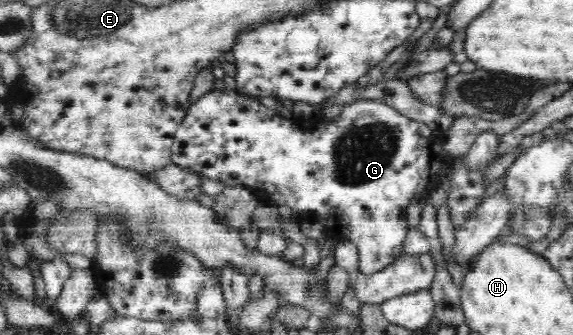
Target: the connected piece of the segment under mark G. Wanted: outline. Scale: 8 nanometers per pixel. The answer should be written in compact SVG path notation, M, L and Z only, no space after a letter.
M213 89L208 93L200 96L200 98L190 105L182 124L179 124L178 130L175 132L175 139L173 142L173 156L172 161L174 161L175 166L181 168L181 170L186 170L186 172L192 172L193 174L202 174L206 178L212 178L212 180L222 180L226 182L230 187L246 187L248 190L254 190L262 196L262 200L266 202L272 202L273 206L288 206L292 208L293 212L296 212L296 218L301 219L304 210L314 210L318 216L317 220L320 220L324 227L328 229L334 229L336 235L356 244L359 253L359 273L370 275L371 273L376 273L382 271L387 265L393 264L398 258L403 256L403 248L405 244L406 236L409 232L408 220L406 219L406 208L410 204L410 200L416 196L416 194L422 194L422 190L432 190L436 184L438 184L438 176L442 174L444 168L452 168L454 170L454 176L452 176L452 194L448 196L449 212L451 221L456 228L462 228L470 220L472 212L480 206L480 200L482 200L482 195L486 192L490 181L486 177L487 166L494 164L496 158L486 162L482 168L469 171L463 165L462 155L452 155L451 153L446 153L443 149L445 135L438 134L437 129L432 129L427 124L412 120L410 117L404 116L398 110L385 105L384 102L374 101L374 100L355 100L354 102L349 102L345 104L342 108L342 112L338 116L334 117L334 120L328 120L330 124L318 124L316 122L316 128L302 128L299 124L296 126L296 122L292 124L290 119L285 119L280 117L276 113L276 110L270 109L262 105L257 99L253 99L249 95L241 95L238 91L234 89Z

